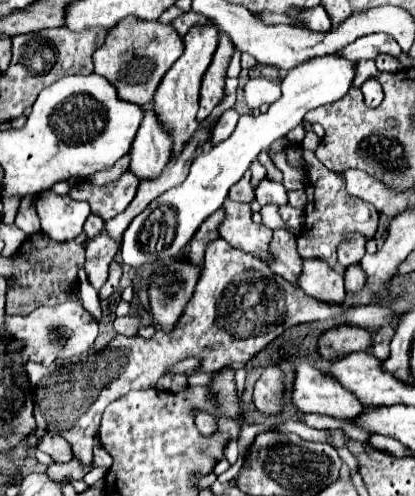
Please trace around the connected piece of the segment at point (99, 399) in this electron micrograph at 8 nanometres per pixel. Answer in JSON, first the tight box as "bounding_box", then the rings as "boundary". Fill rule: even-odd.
{"bounding_box":[26,238,396,464],"boundary":[[[218,238],[208,246],[202,276],[190,302],[170,332],[156,328],[156,334],[150,340],[116,334],[102,352],[82,360],[82,364],[26,364],[30,384],[38,398],[34,408],[36,424],[40,430],[62,434],[70,442],[74,456],[82,460],[82,464],[92,464],[92,448],[98,444],[100,418],[106,406],[126,396],[130,390],[154,388],[168,366],[188,356],[202,358],[200,372],[220,370],[230,362],[246,364],[290,326],[324,322],[342,316],[360,328],[390,326],[396,320],[390,308],[380,304],[354,306],[344,312],[342,306],[322,304],[306,296],[300,288],[294,288],[294,284],[286,284],[286,280],[274,274],[266,264],[262,264],[262,260],[232,248]],[[52,404],[54,408],[48,408]]]}

